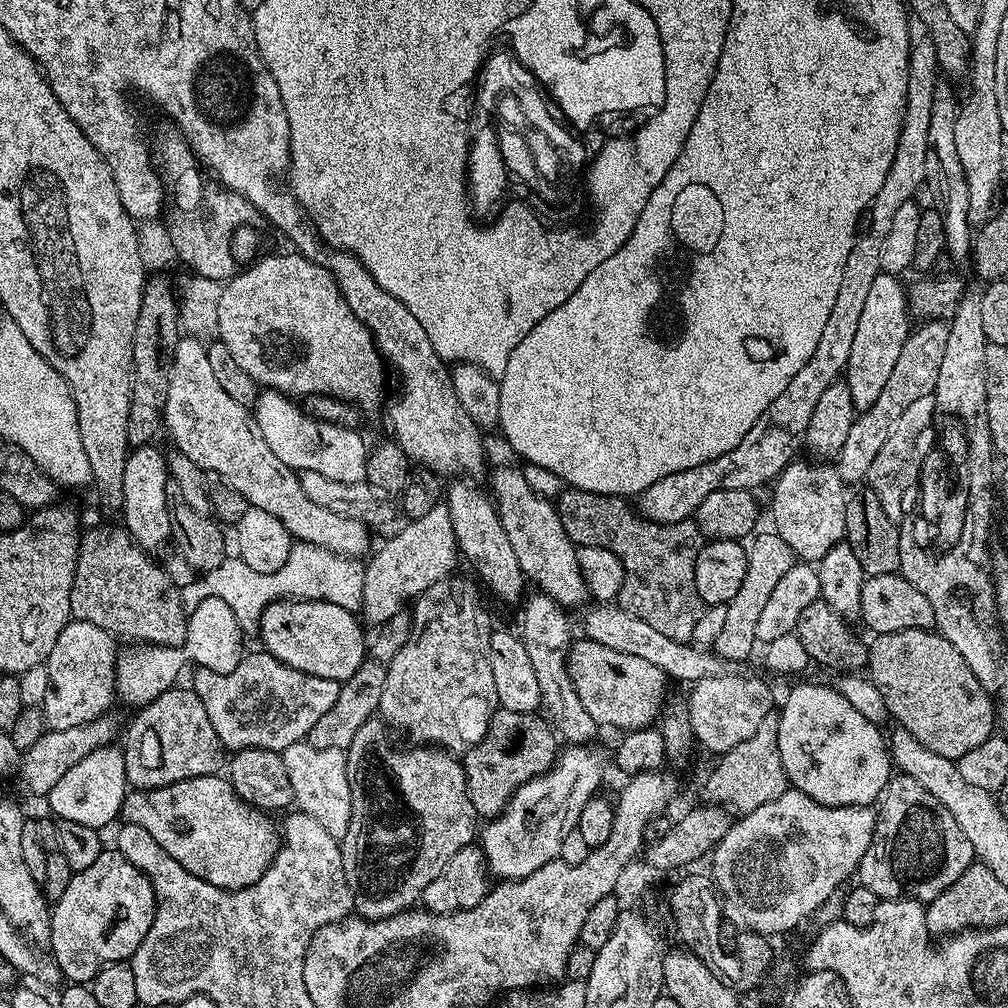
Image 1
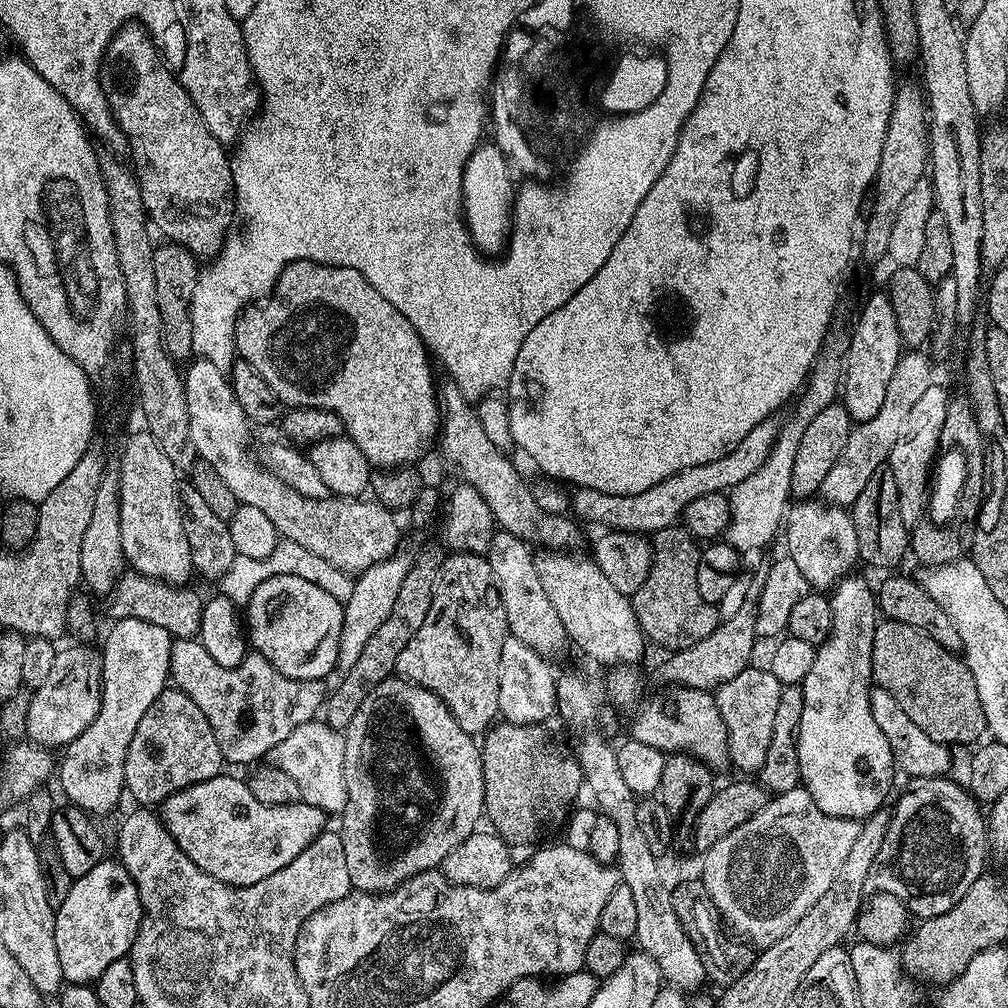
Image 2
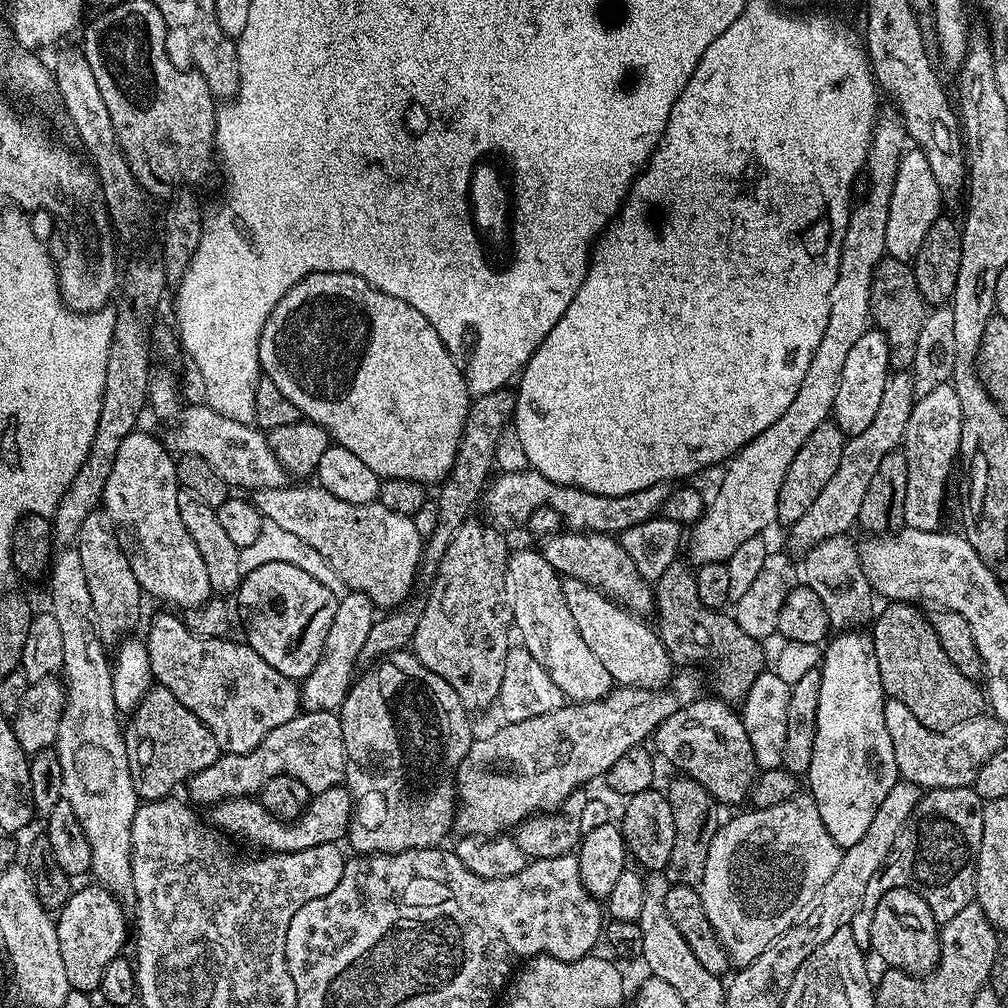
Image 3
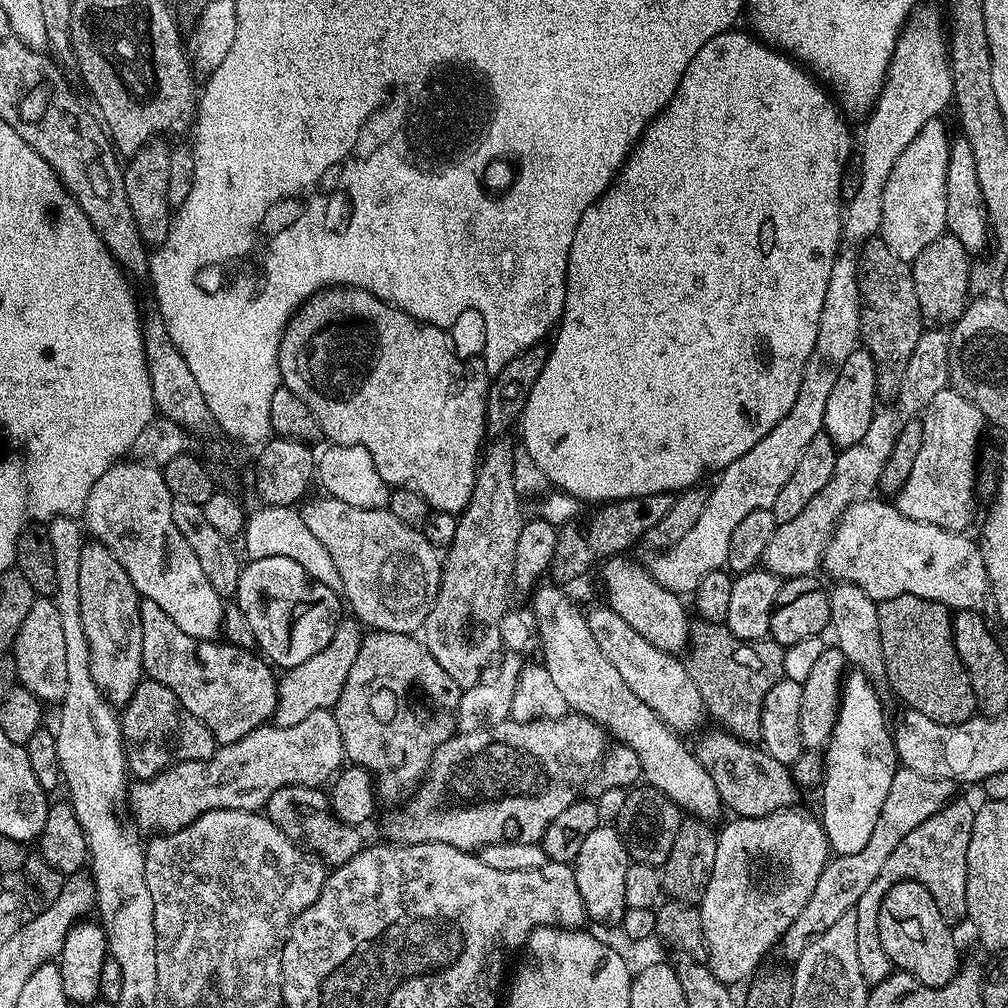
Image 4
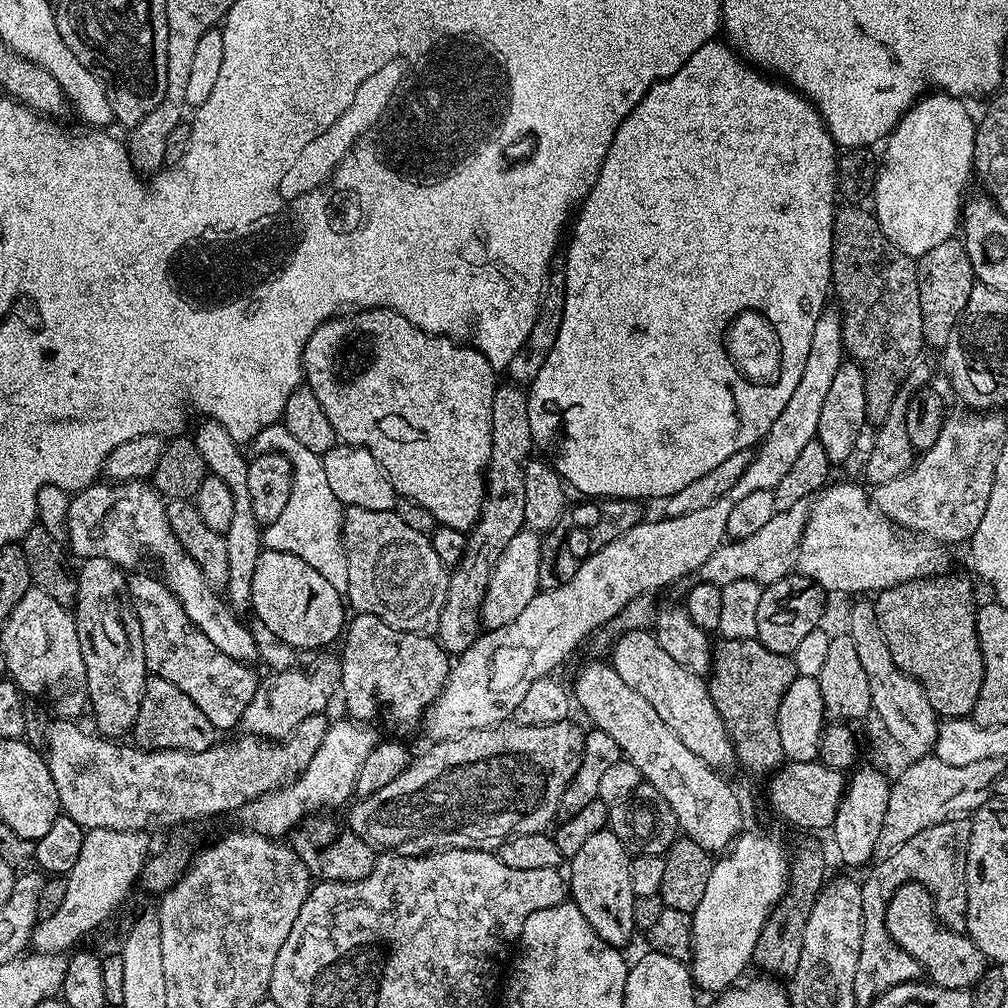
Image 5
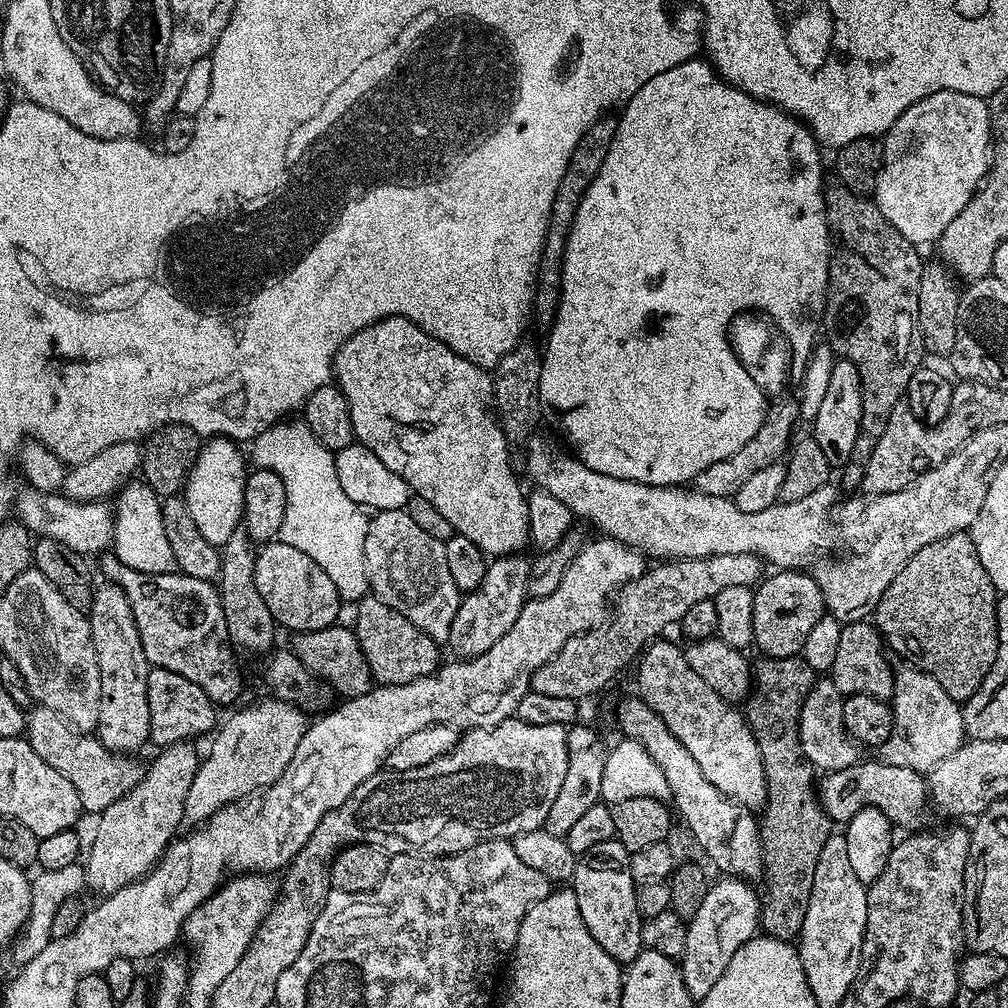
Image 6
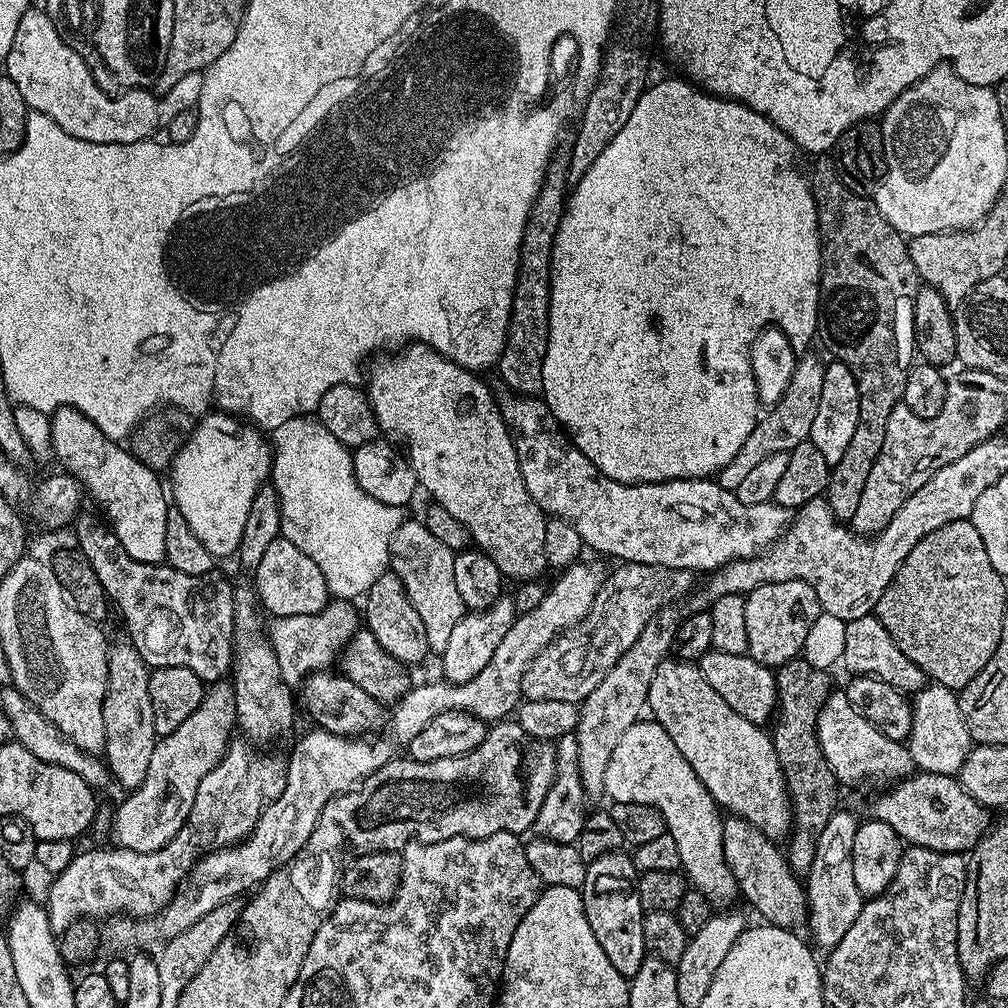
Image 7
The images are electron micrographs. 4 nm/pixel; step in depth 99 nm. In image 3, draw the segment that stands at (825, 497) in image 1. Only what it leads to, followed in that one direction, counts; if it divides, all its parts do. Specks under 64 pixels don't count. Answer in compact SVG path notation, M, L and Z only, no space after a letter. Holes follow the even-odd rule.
M842 535L813 544L803 553L804 561L799 561L798 564L799 583L814 590L814 594L822 598L822 606L826 606L828 623L836 630L867 625L874 612L874 593L860 565L860 551L857 545L852 545L848 539L847 535Z

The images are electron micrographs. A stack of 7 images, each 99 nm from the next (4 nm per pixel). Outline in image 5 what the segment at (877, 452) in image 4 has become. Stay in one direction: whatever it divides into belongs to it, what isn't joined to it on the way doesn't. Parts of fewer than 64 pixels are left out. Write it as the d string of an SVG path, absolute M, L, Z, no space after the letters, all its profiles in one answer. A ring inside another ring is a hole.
M808 500L794 502L794 506L772 516L770 522L766 522L766 526L758 530L758 534L750 534L750 538L745 540L729 539L721 544L718 550L714 550L710 558L706 558L706 562L698 573L699 579L705 584L725 588L730 586L730 582L742 582L743 580L767 586L793 575L796 568L796 555L800 549L809 511Z

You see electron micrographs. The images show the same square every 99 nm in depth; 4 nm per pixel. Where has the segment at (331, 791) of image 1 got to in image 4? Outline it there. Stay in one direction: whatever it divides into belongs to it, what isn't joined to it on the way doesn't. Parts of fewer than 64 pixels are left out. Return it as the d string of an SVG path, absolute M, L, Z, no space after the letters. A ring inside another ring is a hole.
M314 710L294 726L269 722L250 730L238 742L219 745L209 760L187 760L170 766L139 785L140 793L133 804L131 801L130 812L132 808L137 829L156 828L152 830L160 834L176 832L210 810L261 811L270 794L286 786L320 788L341 771L345 760L335 711Z

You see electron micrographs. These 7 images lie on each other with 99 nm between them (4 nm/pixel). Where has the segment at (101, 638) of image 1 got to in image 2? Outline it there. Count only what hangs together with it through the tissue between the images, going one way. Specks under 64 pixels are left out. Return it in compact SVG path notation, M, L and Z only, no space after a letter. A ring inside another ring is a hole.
M76 642L73 648L61 647L50 665L50 674L46 674L46 682L32 692L30 714L26 714L27 739L49 750L75 745L100 709L100 686L96 681L99 674L99 655L88 646Z

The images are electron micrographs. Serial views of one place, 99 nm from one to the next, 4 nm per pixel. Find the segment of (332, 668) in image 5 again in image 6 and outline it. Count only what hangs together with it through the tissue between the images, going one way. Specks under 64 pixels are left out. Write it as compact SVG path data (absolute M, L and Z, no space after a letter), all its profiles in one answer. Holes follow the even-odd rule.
M275 698L252 704L234 713L225 724L223 721L211 737L212 749L208 756L206 752L194 774L192 792L197 821L203 822L218 809L243 802L278 782L286 766L290 766L290 758L294 758L294 750L298 750L309 723L309 717L295 704Z

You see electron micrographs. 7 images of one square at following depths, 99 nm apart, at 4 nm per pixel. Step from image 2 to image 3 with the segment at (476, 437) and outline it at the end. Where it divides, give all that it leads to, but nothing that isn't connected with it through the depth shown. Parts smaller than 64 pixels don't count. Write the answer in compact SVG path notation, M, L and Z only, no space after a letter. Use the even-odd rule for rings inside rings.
M561 530L555 532L553 536L543 537L541 544L544 545L539 545L539 552L544 555L546 562L550 562L550 566L554 566L554 570L560 573L561 577L586 582L603 596L612 597L615 603L633 614L653 611L653 585L640 577L638 566L634 566L630 554L626 554L616 536Z

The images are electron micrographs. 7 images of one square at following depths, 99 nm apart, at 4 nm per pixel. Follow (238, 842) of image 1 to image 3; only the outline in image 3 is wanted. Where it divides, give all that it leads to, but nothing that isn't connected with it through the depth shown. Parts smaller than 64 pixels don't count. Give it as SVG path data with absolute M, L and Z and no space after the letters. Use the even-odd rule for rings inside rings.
M344 786L317 792L309 799L300 817L291 822L271 816L262 807L259 799L250 796L239 796L213 804L209 812L212 813L209 814L208 820L214 827L221 828L222 831L229 832L256 848L264 848L260 850L265 853L301 852L314 846L336 844L347 837L348 823L352 821L352 795Z

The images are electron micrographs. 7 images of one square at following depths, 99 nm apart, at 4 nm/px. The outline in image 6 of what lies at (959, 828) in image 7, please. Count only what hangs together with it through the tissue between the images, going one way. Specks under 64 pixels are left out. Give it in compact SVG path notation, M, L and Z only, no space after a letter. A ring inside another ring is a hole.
M864 760L850 768L834 770L818 784L818 799L824 812L837 825L847 825L864 808L876 808L897 829L916 830L921 827L926 802L926 780L916 769L900 764L883 764L880 760Z

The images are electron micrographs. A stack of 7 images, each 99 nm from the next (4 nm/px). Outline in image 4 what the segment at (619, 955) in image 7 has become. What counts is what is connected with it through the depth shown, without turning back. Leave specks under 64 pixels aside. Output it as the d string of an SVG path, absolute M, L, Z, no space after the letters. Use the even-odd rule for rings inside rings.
M598 826L590 830L578 858L574 862L574 878L578 882L578 894L582 894L584 914L596 924L619 925L628 903L626 902L626 870L630 857L619 832L612 826Z

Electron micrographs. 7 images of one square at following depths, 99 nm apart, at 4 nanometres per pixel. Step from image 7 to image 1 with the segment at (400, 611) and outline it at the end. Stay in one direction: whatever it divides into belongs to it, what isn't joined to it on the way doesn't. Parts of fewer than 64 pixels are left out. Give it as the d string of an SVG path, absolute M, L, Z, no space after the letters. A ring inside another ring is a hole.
M373 718L365 722L362 730L354 734L354 742L346 750L348 761L346 762L346 774L350 778L350 798L352 799L352 809L350 810L350 830L346 830L344 839L340 841L340 853L342 854L342 870L346 870L346 882L352 891L352 907L355 915L363 916L365 920L385 920L399 912L407 912L413 907L412 904L423 897L426 886L442 874L442 869L458 850L462 850L466 845L473 843L478 836L478 817L474 810L474 802L470 802L468 790L466 788L466 774L463 763L453 753L439 746L412 746L409 752L388 752L385 756L380 756L388 748L388 736L384 733L386 724L383 719Z

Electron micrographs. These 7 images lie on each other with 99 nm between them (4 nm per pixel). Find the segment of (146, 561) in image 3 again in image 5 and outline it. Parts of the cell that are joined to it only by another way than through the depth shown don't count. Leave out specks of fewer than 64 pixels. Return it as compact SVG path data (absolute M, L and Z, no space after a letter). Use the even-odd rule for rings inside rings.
M143 480L97 482L69 499L67 547L71 555L80 556L81 561L106 558L122 570L135 569L135 564L149 552L160 563L159 575L180 599L182 610L186 610L186 618L190 618L196 628L202 630L202 634L206 634L206 638L210 638L218 650L222 650L222 654L230 654L230 658L243 664L255 665L260 655L251 629L240 625L236 617L239 615L232 605L210 586L210 582L206 582L202 570L198 570L198 564L186 554L186 550L182 550L174 538L174 532L170 530L167 509L164 497L151 483Z

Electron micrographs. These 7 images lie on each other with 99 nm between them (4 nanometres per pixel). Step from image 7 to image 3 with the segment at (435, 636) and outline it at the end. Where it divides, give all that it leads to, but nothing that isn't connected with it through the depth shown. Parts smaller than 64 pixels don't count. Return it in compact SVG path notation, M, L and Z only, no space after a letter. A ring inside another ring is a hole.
M319 486L313 488L258 488L254 492L254 503L260 515L270 522L278 522L282 530L290 530L290 534L302 538L306 546L314 546L326 562L342 578L349 590L366 594L370 602L380 610L395 610L409 599L412 587L416 584L416 575L422 572L424 540L418 534L412 517L394 514L394 510L386 510L378 502L355 504L342 502L342 498L334 498L327 490Z

